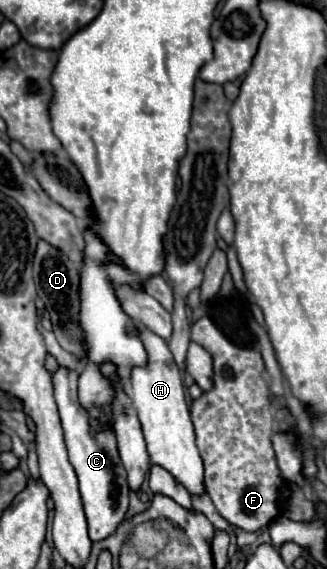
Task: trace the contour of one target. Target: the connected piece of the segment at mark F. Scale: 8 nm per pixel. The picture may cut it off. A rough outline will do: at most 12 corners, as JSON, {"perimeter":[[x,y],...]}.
{"perimeter":[[208,317],[190,339],[214,385],[190,417],[206,493],[230,525],[280,515],[262,355]]}

